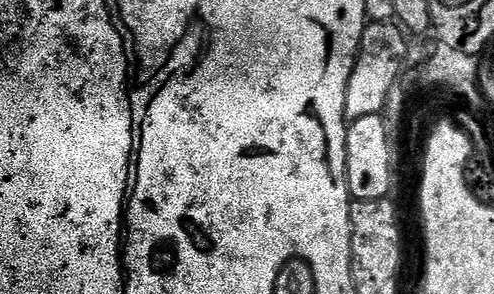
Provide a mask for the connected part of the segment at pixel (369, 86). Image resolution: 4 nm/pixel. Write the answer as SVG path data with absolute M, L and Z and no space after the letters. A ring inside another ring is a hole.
M367 22L364 37L360 41L358 56L348 81L348 93L344 97L347 120L382 115L392 85L403 78L402 66L406 63L406 39L408 35L397 22Z

